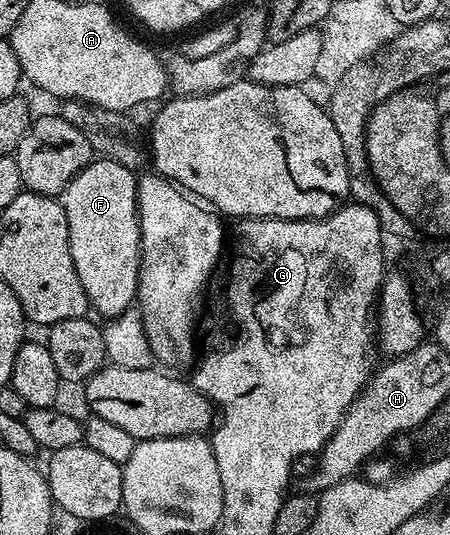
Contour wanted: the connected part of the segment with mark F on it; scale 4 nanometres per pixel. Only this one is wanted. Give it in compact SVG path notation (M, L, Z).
M106 158L94 159L92 164L79 174L69 185L66 186L63 193L63 203L65 213L67 214L67 226L69 227L69 245L71 246L71 262L75 262L75 274L79 274L79 282L89 299L89 307L95 313L98 312L101 318L112 318L126 312L137 299L137 275L141 265L141 223L137 217L137 182L139 176L136 171L127 166L121 165L115 160Z

